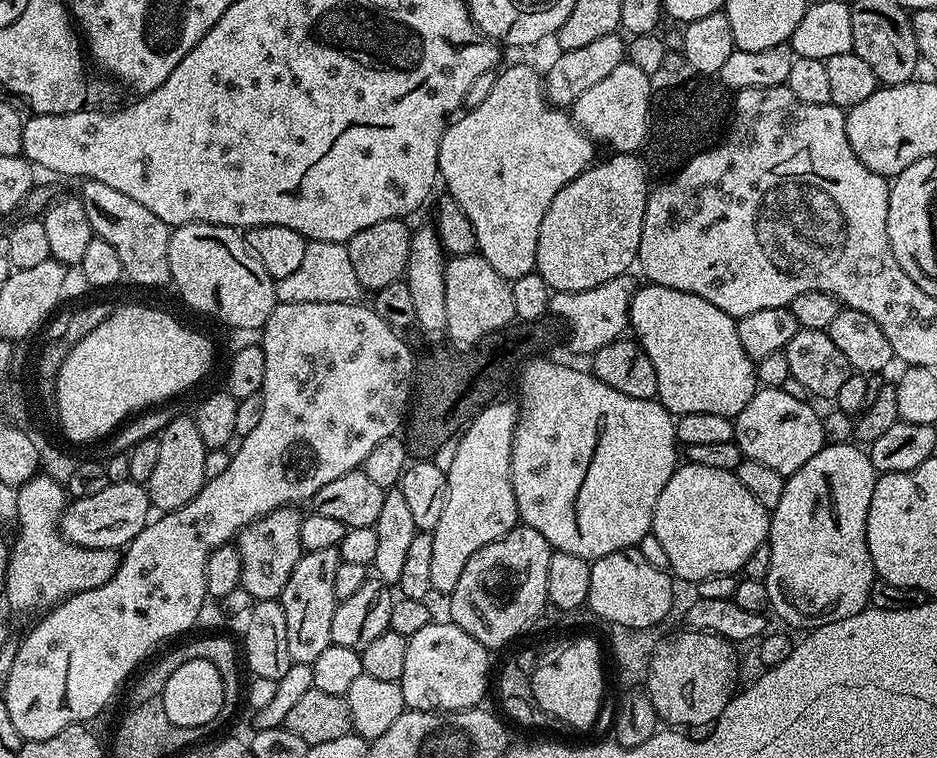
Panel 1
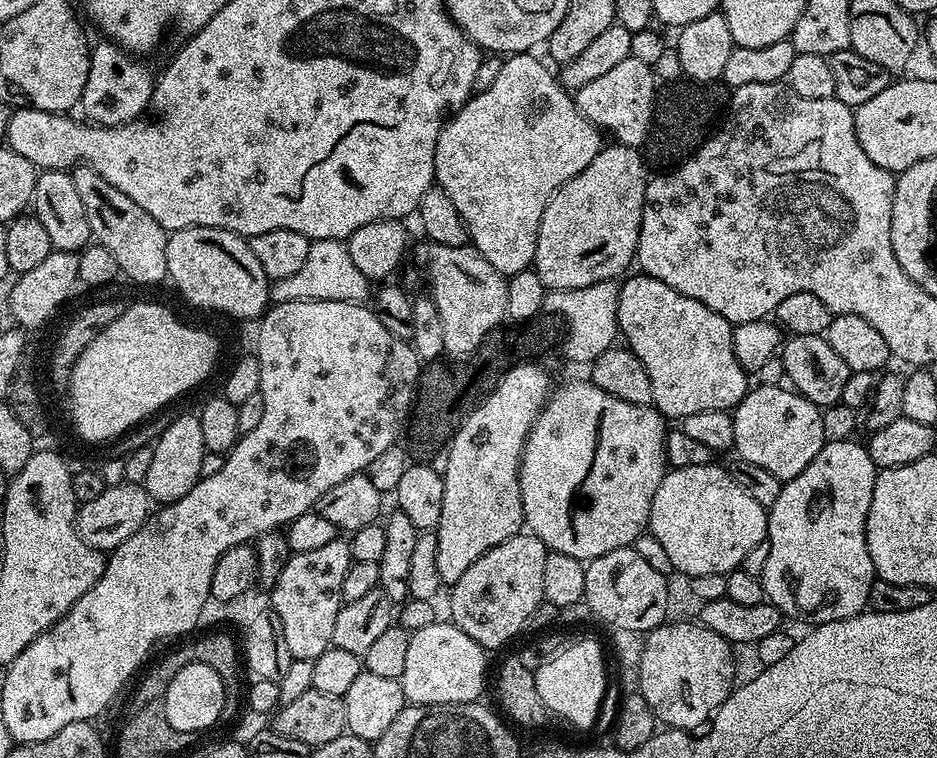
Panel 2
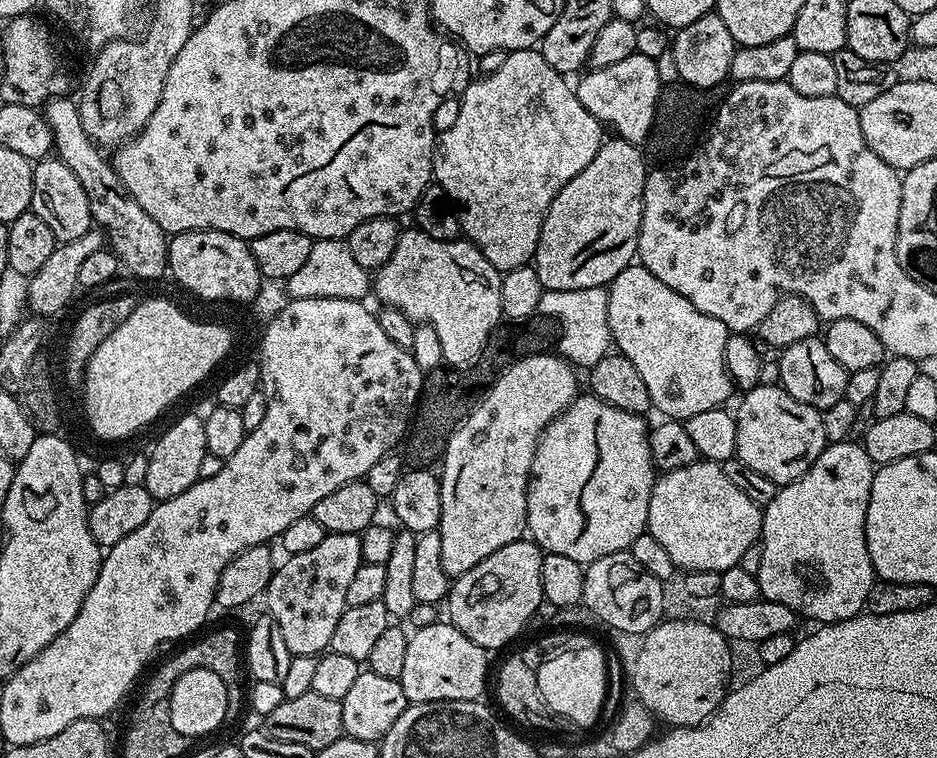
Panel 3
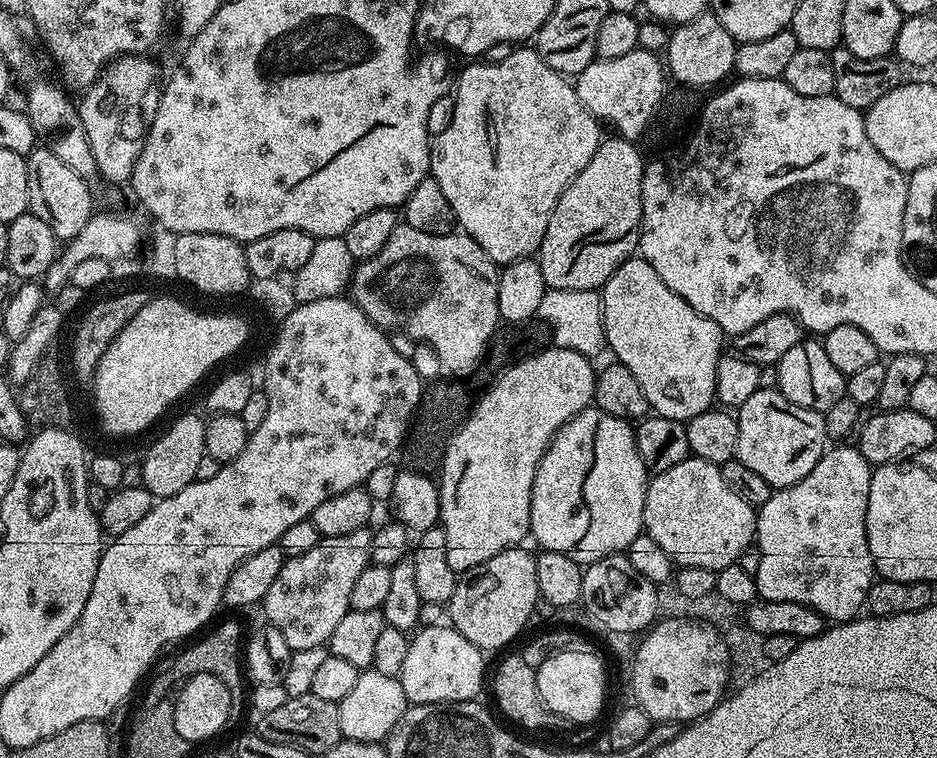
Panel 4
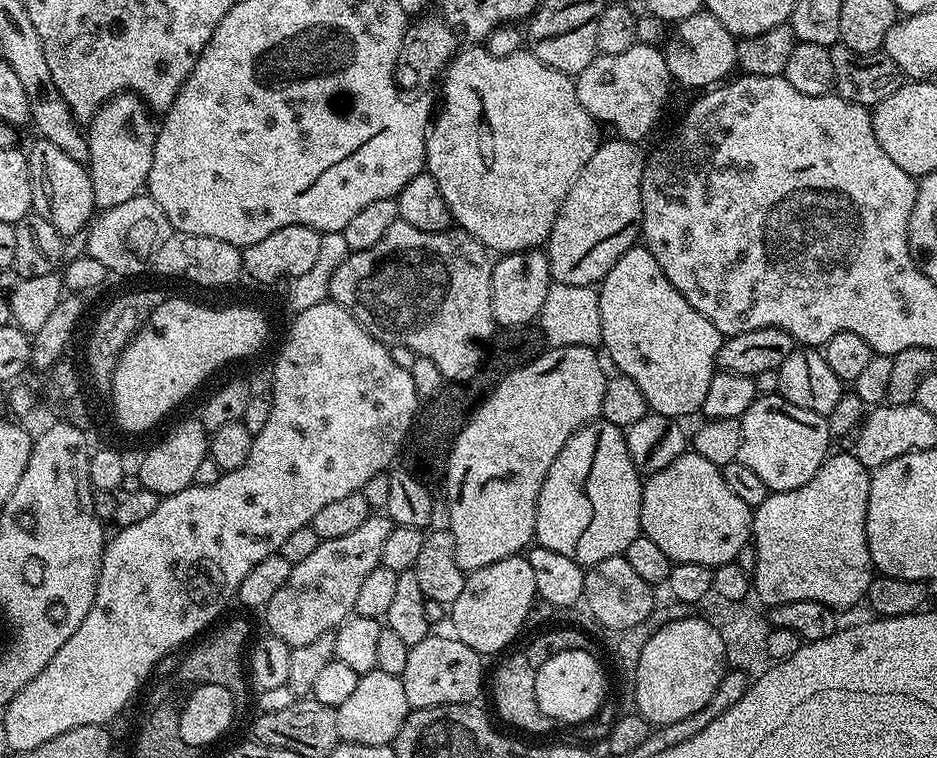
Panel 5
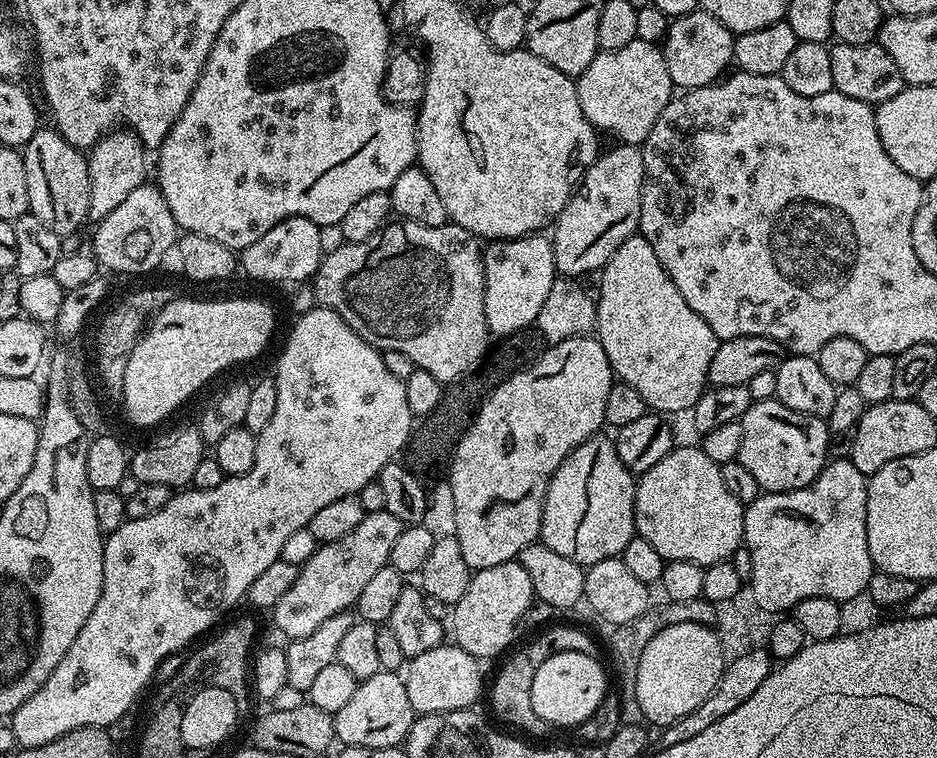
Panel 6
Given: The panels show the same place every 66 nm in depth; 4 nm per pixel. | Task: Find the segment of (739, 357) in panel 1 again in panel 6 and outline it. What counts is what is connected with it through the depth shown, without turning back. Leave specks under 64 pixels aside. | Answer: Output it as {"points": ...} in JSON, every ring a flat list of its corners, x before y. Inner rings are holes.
{"points":[[639,234,626,238,618,250,604,263,599,273,600,296,596,301,595,335,602,350,606,350,606,358,610,362,613,373,623,383,634,386,638,394,642,394,653,413,684,412,695,409,696,403,706,391,710,362,714,358,714,350,718,343,714,330,706,326,690,306,686,306,686,298,678,294,678,286,662,270,662,262,658,262,658,254,654,254,654,246,646,242]]}

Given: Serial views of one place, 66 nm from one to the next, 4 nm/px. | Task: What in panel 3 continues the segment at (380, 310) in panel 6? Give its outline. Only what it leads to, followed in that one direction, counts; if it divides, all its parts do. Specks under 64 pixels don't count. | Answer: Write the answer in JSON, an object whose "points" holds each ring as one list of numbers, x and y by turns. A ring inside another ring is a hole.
{"points":[[415,226,409,228,409,232,408,229,401,231,394,246,394,254,390,254,390,258,381,268,375,269,374,296,376,292,381,305,396,309,409,320,430,325,434,334,438,334,438,342,442,342,444,364,456,370,467,369,483,357,484,350,492,339,492,333,496,331,504,316,502,273,467,238,439,240,430,238,430,234,421,232]]}

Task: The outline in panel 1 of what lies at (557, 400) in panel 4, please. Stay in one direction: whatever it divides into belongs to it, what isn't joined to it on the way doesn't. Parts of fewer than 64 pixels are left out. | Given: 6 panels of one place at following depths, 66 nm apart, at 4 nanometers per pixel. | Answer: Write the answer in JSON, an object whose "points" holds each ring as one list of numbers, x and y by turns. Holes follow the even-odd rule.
{"points":[[512,407,492,408,481,416,476,427,460,445,456,463,448,471,446,507,432,534,434,551,430,566,433,593,451,594,466,570,466,562,490,542,502,538,518,524,514,486,512,485,512,444,509,441]]}

